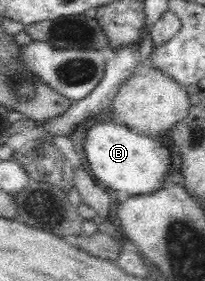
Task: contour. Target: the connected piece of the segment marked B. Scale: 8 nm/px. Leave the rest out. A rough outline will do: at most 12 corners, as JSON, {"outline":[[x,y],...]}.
{"outline":[[118,120],[88,128],[92,176],[121,196],[157,190],[171,166],[161,139]]}

